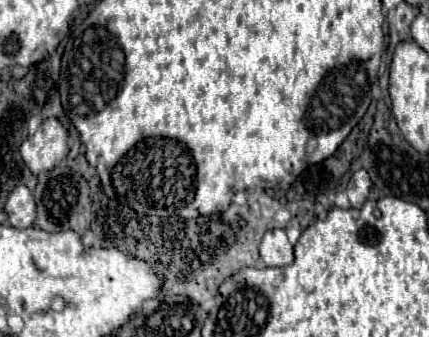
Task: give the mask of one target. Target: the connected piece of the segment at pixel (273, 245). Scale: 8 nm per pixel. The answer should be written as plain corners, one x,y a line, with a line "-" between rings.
269,230
261,244
259,254
265,266
287,266
293,262
293,246
289,244
285,230

